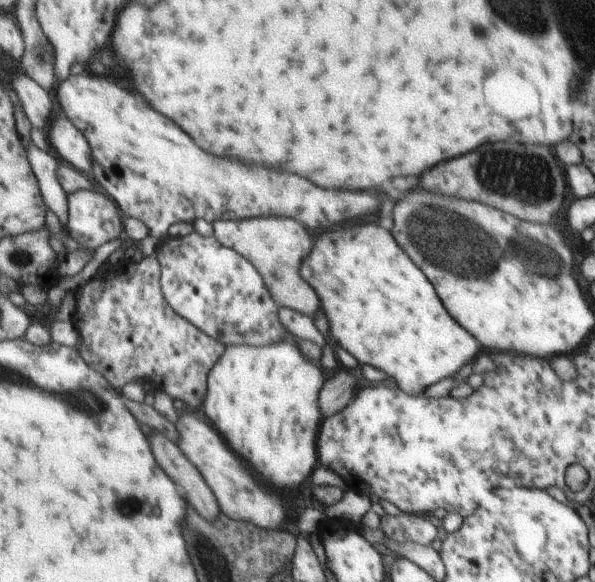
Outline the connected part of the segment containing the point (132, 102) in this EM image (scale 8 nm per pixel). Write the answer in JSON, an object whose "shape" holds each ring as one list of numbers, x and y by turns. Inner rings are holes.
{"shape":[[74,74,58,86,58,104,68,120,78,126,78,130,88,136,94,148,94,180,104,188,108,196,122,208,123,214,134,216,148,225,153,236,160,243,169,237,169,228,176,223,192,223,198,218,213,224,217,220,239,221,258,217,283,216,301,221,309,230,332,228,334,222,346,222,352,218,366,218,376,214,380,200,370,192,348,192,348,190,324,190,308,182,302,176,274,172,258,166,244,166,242,162,232,162,216,158,202,148,172,120,156,112,142,96,110,82,104,76]]}

